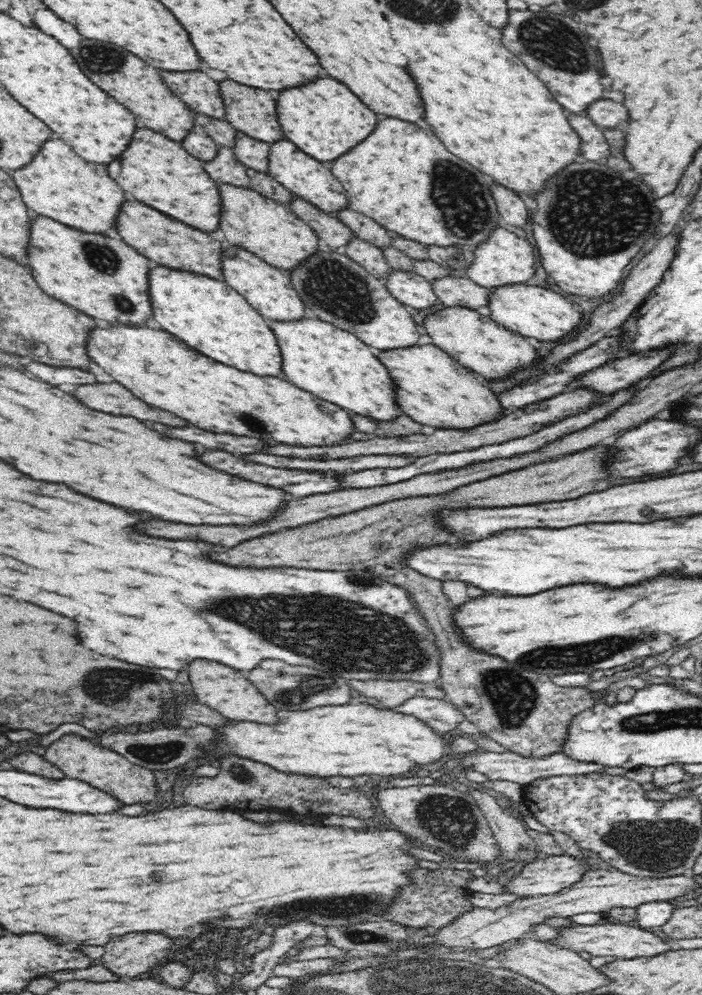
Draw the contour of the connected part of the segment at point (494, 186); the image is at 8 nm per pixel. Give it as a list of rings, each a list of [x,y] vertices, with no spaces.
[[[488,180],[490,192],[494,196],[500,218],[512,226],[524,226],[528,220],[526,204],[512,189],[502,186],[495,180]]]

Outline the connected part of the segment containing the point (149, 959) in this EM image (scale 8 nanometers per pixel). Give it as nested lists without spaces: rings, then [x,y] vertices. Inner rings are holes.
[[[152,932],[112,938],[106,944],[106,954],[100,958],[100,962],[116,976],[134,979],[158,966],[170,952],[173,941],[164,934]]]

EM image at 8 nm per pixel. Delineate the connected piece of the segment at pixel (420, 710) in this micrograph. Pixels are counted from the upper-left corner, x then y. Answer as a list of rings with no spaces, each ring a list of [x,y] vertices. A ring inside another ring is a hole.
[[[415,696],[394,710],[422,718],[428,726],[432,726],[432,729],[439,733],[450,732],[450,730],[459,728],[459,724],[465,720],[464,714],[458,710],[458,707],[445,698]]]

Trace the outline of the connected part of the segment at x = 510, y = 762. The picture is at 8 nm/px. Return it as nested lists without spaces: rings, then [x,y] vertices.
[[[486,751],[482,754],[466,757],[460,766],[472,766],[476,772],[482,772],[488,781],[500,780],[508,782],[517,782],[521,785],[529,785],[536,778],[548,778],[548,776],[562,776],[562,774],[588,774],[588,772],[600,772],[606,768],[605,764],[596,764],[595,762],[582,762],[575,758],[570,758],[563,751],[548,754],[548,756],[522,756],[515,752],[508,751],[504,753],[495,753]]]

